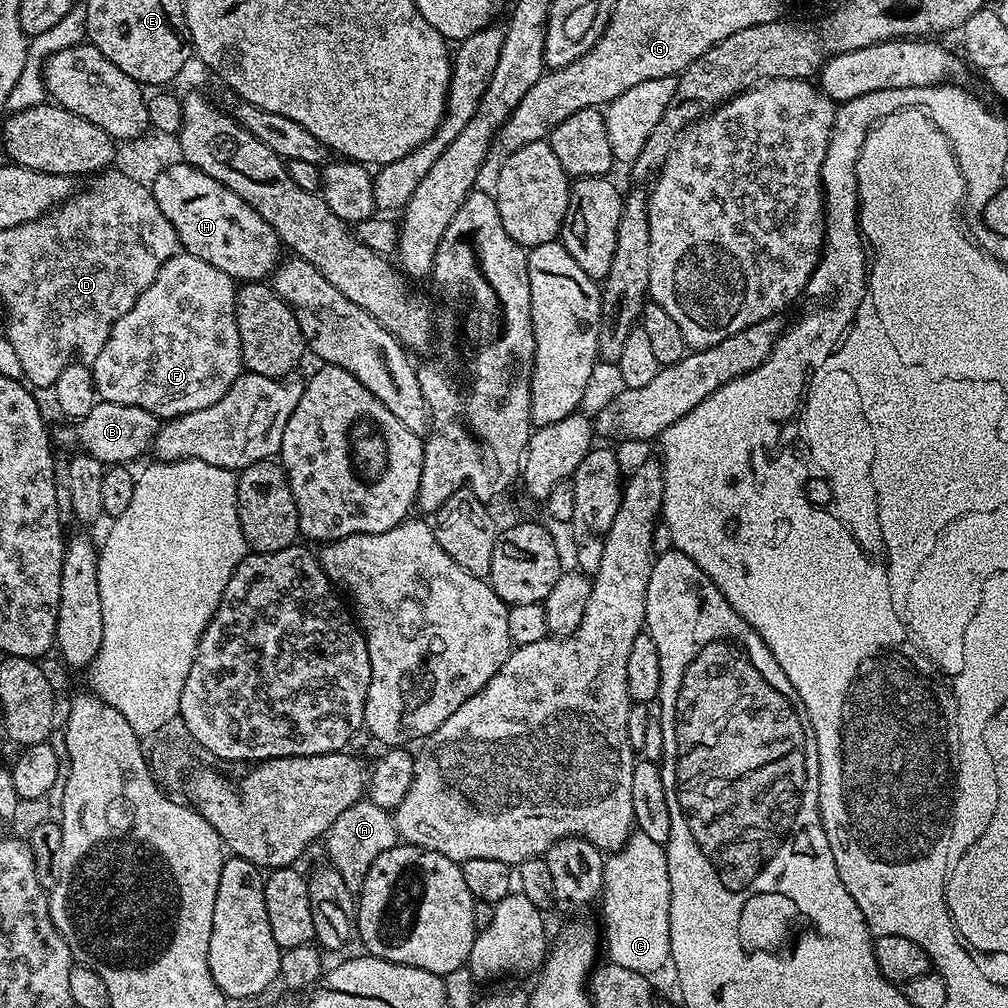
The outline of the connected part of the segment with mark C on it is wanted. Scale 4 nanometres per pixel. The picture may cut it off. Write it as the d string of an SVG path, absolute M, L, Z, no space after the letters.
M633 831L621 849L609 853L603 866L603 884L600 907L602 906L602 942L606 944L607 959L628 970L637 970L647 976L654 976L669 963L670 952L670 882L667 849L652 838Z

